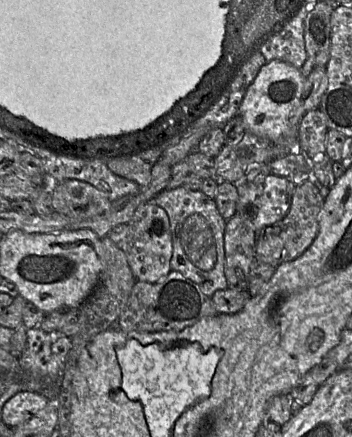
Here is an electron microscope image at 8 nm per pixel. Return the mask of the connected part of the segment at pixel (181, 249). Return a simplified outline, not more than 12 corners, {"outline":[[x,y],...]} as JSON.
{"outline":[[183,185],[152,202],[169,217],[171,269],[208,297],[229,288],[227,220]]}

